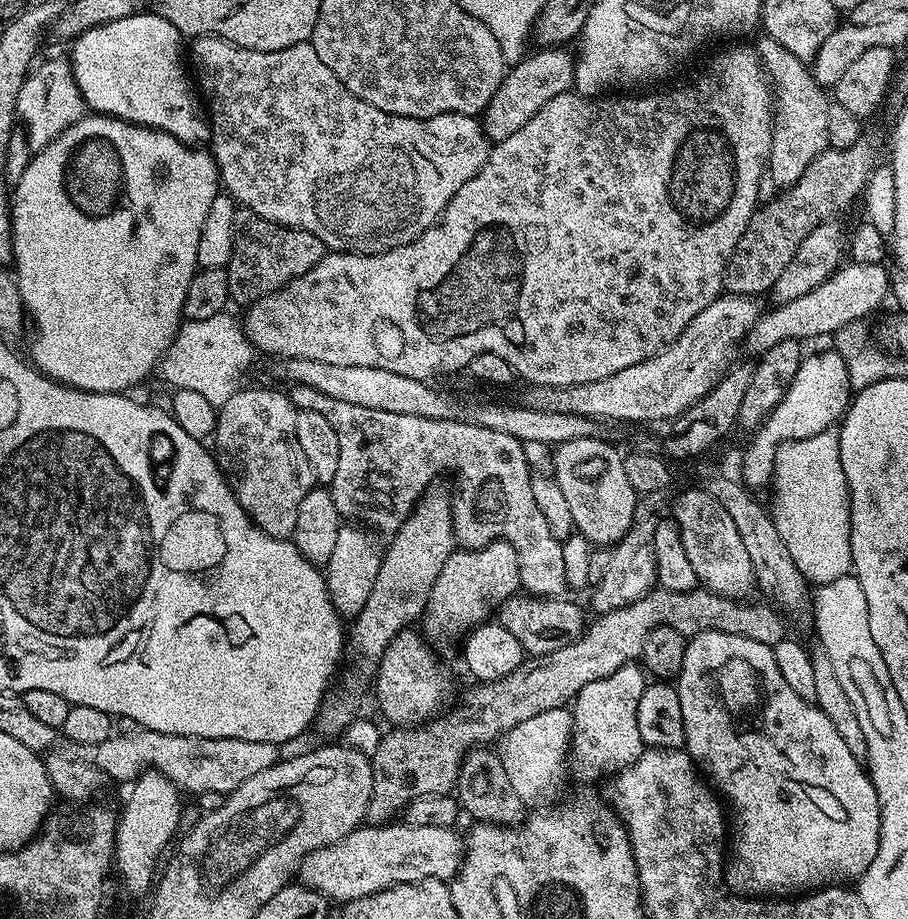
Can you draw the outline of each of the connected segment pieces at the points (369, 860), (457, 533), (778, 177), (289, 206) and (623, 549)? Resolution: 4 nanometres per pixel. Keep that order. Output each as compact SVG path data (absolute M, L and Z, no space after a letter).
M403 822L361 826L346 834L346 838L330 846L322 846L322 850L314 850L314 854L310 854L301 862L298 880L303 887L322 894L329 902L366 898L375 892L393 888L396 884L419 884L421 880L448 882L456 875L464 858L464 840L461 833L459 836L456 831L455 827L410 826Z
M293 384L287 389L288 397L292 399L292 404L298 410L314 410L314 414L322 414L322 418L326 418L326 422L330 422L330 426L334 426L334 434L338 434L338 471L334 474L330 485L330 491L332 497L334 498L334 506L338 506L341 517L348 522L359 522L361 525L367 526L373 533L376 532L385 532L385 534L391 534L396 532L402 526L402 522L408 515L411 514L413 508L416 507L416 504L419 502L420 497L428 491L429 488L433 487L435 478L439 472L453 472L456 475L456 492L451 493L452 497L452 534L455 540L455 543L459 545L460 548L481 548L486 546L490 542L495 540L505 540L510 542L510 546L514 546L514 550L518 554L518 562L520 563L520 588L523 589L525 593L531 594L533 596L542 596L545 598L560 598L565 595L566 589L568 588L568 583L566 582L566 566L562 562L562 542L558 538L554 538L554 534L550 534L550 526L546 523L546 514L542 514L542 510L538 510L538 502L534 502L534 490L532 489L532 478L534 475L533 470L528 467L528 462L526 460L526 454L523 453L524 445L522 441L518 438L514 438L510 434L504 434L498 430L490 430L486 426L478 426L477 424L471 423L467 420L435 420L434 418L418 418L414 414L390 414L386 410L370 410L366 406L354 406L354 402L338 402L338 398L330 398L327 394L318 394L318 390L310 390L310 386L302 386L301 384Z
M761 35L759 39L760 41L755 41L754 44L756 55L760 58L760 67L764 69L764 75L768 77L768 83L774 97L772 149L768 151L766 172L770 180L772 176L773 182L778 186L777 189L783 190L789 188L794 182L798 182L798 178L802 178L806 166L810 166L810 162L817 160L828 149L826 129L830 96L813 78L812 71L805 61L794 58L794 54L790 54L790 50L786 50L786 46L778 46L778 42L774 42L774 38Z
M197 36L191 44L190 68L194 73L195 83L206 101L206 116L210 121L210 151L220 170L223 191L231 196L239 207L254 210L254 214L270 222L287 228L301 228L314 234L324 243L325 249L365 256L414 242L414 238L418 238L430 225L439 220L450 198L454 198L454 194L458 194L458 190L462 190L462 186L470 182L470 178L474 178L478 170L482 170L488 157L490 141L484 133L483 123L477 117L451 112L419 120L386 114L386 110L378 110L378 106L370 106L370 102L362 102L362 98L350 94L346 86L342 86L342 82L334 78L334 70L329 70L326 62L318 58L311 42L269 52L239 48L217 36Z
M659 490L637 495L634 518L630 518L630 530L626 530L617 544L611 545L606 574L602 574L599 583L595 585L592 604L597 613L630 606L630 602L638 602L657 587L654 534L658 534L658 526L665 523L670 508L670 496L667 494L667 491Z

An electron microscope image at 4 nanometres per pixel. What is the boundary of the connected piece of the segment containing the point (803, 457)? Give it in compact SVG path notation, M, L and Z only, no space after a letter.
M827 430L801 440L786 440L777 448L773 464L771 483L776 486L772 496L770 513L774 526L786 542L790 555L797 563L798 570L807 578L819 572L828 572L829 577L847 573L852 566L850 554L850 494L846 486L846 474L842 474L840 438L835 431Z

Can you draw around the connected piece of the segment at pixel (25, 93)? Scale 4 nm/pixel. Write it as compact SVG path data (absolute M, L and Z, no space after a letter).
M67 59L48 60L39 68L40 65L26 78L18 94L16 107L16 115L26 133L28 147L32 150L39 150L54 142L58 134L62 134L71 124L86 115L86 105L80 96L80 88L72 77L71 63Z

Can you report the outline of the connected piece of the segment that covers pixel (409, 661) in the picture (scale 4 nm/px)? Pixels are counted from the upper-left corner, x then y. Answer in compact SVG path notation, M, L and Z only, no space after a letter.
M409 626L394 634L386 650L380 654L374 688L376 684L376 700L380 703L381 714L389 720L389 725L420 726L439 717L449 707L447 704L452 700L452 680L446 669L436 665L431 652L433 649L424 648L424 644L425 637L415 627Z

